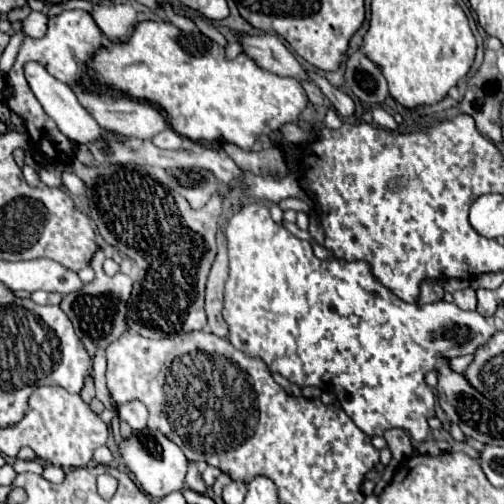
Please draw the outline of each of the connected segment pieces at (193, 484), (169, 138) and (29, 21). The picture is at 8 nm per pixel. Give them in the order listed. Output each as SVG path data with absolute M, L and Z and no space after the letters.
M189 463L189 471L187 471L187 487L197 491L197 493L205 493L205 483L201 479L201 473L197 471L197 465L195 463Z
M167 127L167 129L161 131L161 133L157 133L151 141L153 141L159 149L171 149L171 151L175 151L175 149L181 149L181 147L183 147L183 137L177 135L171 127Z
M31 11L31 15L21 21L21 31L29 37L35 37L35 39L45 35L45 27L47 27L47 17L37 11Z

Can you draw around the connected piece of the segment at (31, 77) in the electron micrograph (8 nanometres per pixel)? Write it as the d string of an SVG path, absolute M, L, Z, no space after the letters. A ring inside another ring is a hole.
M25 63L25 79L27 79L33 95L37 97L37 101L43 105L45 113L49 117L53 117L53 121L57 123L57 127L63 135L67 135L71 141L77 141L77 143L89 143L89 141L95 141L101 137L103 129L97 125L97 121L79 105L73 91L65 83L53 79L45 71L45 67L41 67L39 63Z

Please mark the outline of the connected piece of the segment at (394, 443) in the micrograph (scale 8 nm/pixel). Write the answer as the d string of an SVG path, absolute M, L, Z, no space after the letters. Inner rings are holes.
M389 429L389 431L385 431L383 437L387 439L387 445L389 445L389 449L391 449L391 453L393 453L393 461L385 467L385 475L381 477L381 481L377 481L377 485L375 485L375 495L379 495L379 493L389 485L389 481L393 479L397 467L399 467L405 459L409 459L411 453L413 453L413 443L411 443L411 437L409 437L407 431L403 431L403 429Z

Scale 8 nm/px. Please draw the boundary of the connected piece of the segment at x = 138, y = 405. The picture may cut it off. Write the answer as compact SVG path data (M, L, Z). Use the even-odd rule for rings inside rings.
M141 401L123 403L123 405L119 405L117 411L119 411L119 417L133 427L133 431L141 431L147 423L147 411Z

